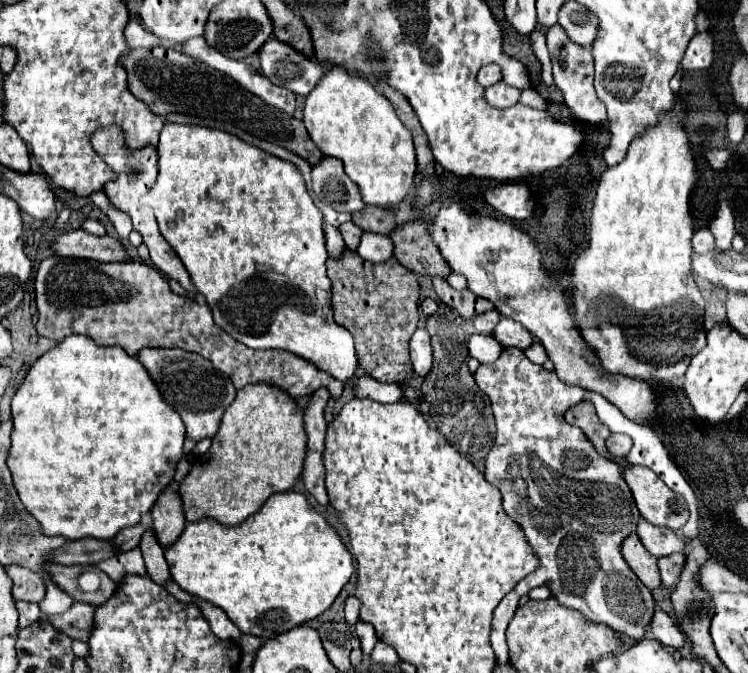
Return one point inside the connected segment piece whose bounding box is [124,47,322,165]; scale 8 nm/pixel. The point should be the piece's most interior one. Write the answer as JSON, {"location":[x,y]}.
{"location":[169,82]}

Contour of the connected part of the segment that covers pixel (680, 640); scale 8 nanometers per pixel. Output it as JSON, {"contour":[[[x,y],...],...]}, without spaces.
{"contour":[[[656,611],[652,625],[650,625],[650,635],[668,647],[674,647],[674,649],[682,649],[686,645],[684,633],[674,625],[670,615],[664,611]]]}

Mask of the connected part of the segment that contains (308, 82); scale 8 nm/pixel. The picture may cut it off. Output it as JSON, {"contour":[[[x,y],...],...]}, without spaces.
{"contour":[[[268,39],[260,47],[260,67],[274,85],[286,87],[300,97],[306,97],[324,77],[324,69],[318,61],[300,57],[296,49],[276,39]]]}

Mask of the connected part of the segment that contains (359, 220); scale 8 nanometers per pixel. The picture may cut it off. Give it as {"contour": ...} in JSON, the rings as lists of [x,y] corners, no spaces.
{"contour":[[[368,205],[364,209],[360,209],[360,213],[352,213],[352,223],[364,231],[382,233],[382,235],[388,235],[392,231],[392,227],[398,225],[394,221],[392,211],[376,209],[376,207],[368,207]]]}

